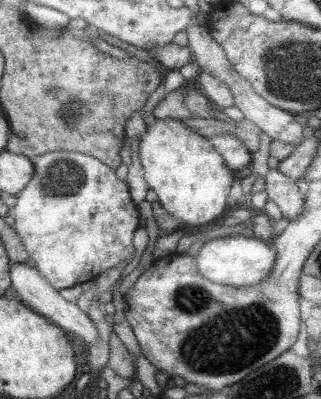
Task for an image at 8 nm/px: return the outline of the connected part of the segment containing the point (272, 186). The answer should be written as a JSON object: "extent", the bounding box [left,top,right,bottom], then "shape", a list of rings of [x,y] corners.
{"extent":[265,168,305,220],"shape":[[[270,168],[265,177],[265,191],[288,220],[294,220],[302,212],[305,197],[300,194],[297,180],[282,174],[277,168]]]}

